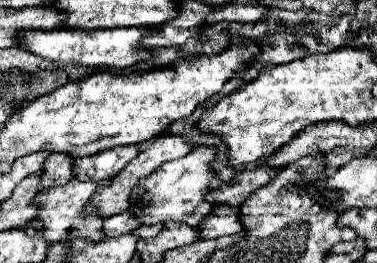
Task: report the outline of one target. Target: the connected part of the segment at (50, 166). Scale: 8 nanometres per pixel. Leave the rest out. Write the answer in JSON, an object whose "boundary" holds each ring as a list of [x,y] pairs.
{"boundary":[[[48,154],[44,160],[44,168],[40,170],[40,190],[48,190],[52,186],[64,186],[72,180],[72,160],[64,158],[64,154]]]}

